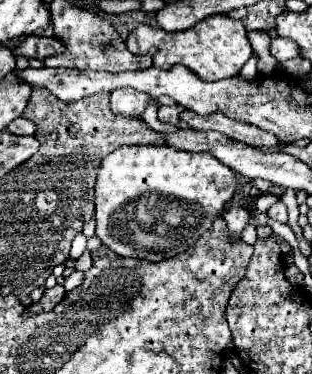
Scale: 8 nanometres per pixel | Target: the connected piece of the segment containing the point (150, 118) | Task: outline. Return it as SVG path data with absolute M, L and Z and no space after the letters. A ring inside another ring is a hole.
M152 99L141 115L142 120L153 130L161 133L172 133L176 131L176 126L172 124L163 123L158 119L157 100Z

